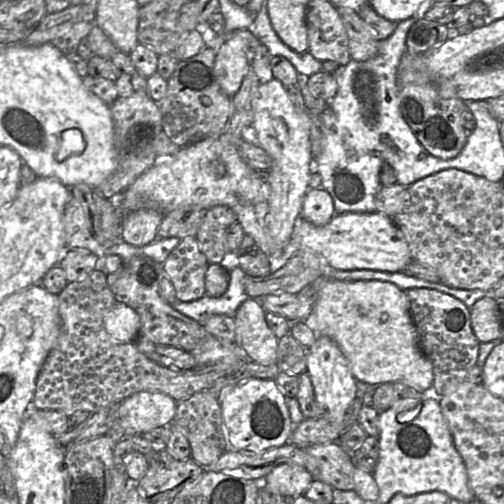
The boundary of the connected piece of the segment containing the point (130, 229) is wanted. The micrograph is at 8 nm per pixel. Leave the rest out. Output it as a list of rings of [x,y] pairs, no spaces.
[[[139,209],[123,216],[121,240],[133,246],[145,246],[157,239],[164,214],[156,209]]]

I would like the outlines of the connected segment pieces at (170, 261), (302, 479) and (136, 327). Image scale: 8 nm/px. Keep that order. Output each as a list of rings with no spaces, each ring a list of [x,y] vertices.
[[[195,237],[181,239],[163,264],[165,275],[174,285],[177,300],[194,301],[206,294],[205,275],[208,265]]]
[[[282,463],[265,476],[261,485],[273,494],[300,496],[305,495],[313,480],[305,467]]]
[[[117,302],[105,315],[104,326],[114,343],[134,342],[140,335],[140,315],[130,306]]]

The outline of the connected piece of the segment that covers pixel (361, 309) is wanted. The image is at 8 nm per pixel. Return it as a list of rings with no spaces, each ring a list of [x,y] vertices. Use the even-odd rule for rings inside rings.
[[[324,278],[306,324],[318,336],[333,340],[350,364],[356,380],[379,385],[403,382],[419,391],[430,391],[433,364],[419,347],[406,291],[385,281],[340,281]]]

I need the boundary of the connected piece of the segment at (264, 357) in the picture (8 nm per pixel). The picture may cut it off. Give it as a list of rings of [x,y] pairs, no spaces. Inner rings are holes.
[[[260,299],[246,300],[236,311],[236,343],[244,349],[249,359],[262,365],[277,363],[279,339],[266,322],[266,311]]]

